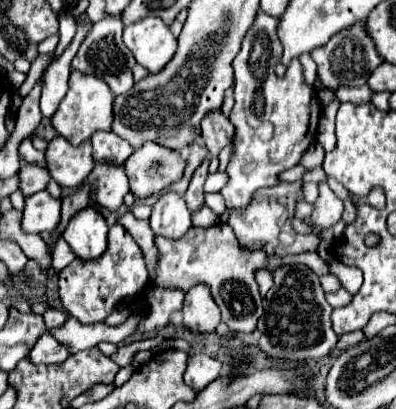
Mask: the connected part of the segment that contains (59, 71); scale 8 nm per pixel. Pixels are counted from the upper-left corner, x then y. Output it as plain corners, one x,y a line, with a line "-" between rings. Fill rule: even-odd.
78,29
74,41
70,43
70,47
54,61
48,65
48,69
44,71
44,89
42,89
42,99
40,99
40,111
42,117
50,117
54,113
54,109
58,109
62,97
68,91
68,75
70,75
70,61
76,55
82,39
86,37
88,29

